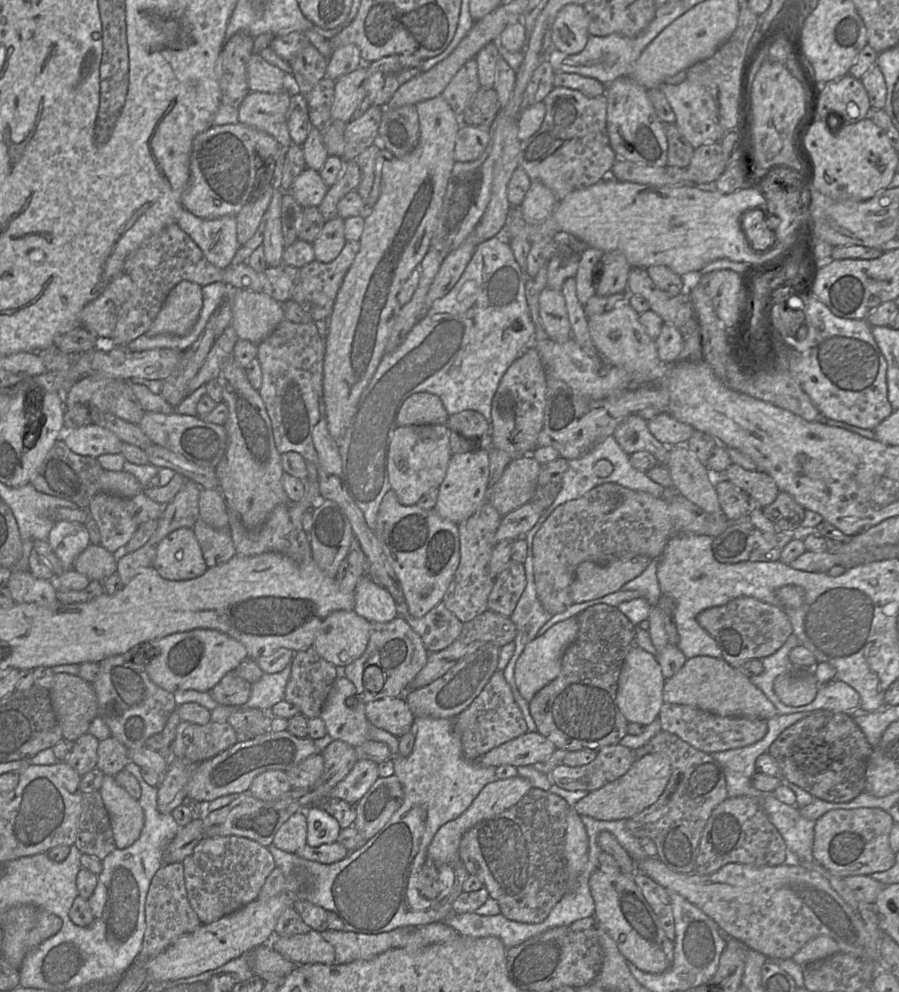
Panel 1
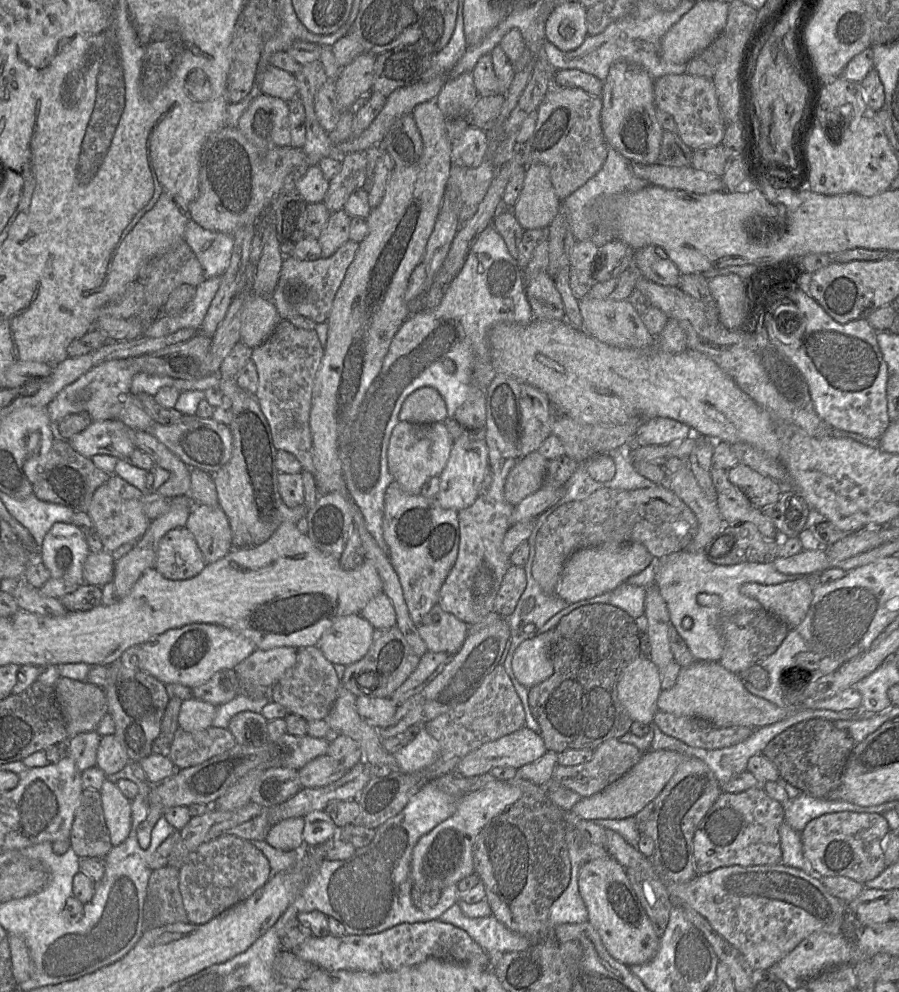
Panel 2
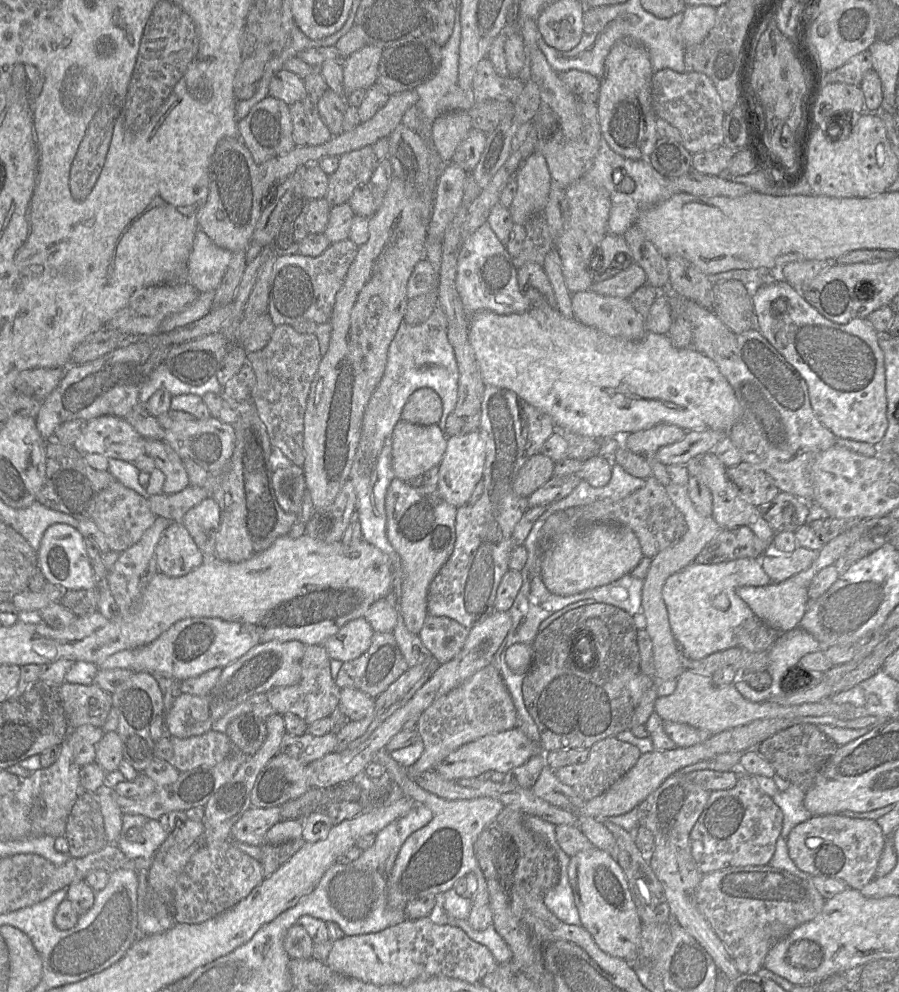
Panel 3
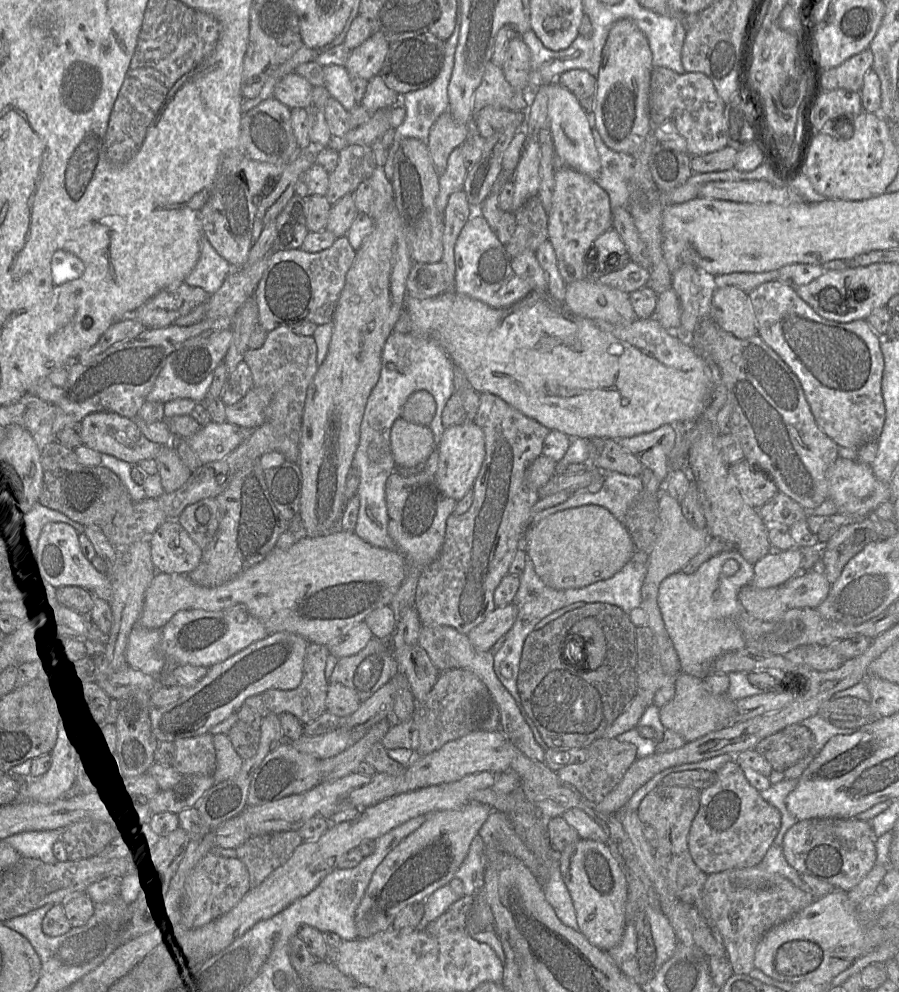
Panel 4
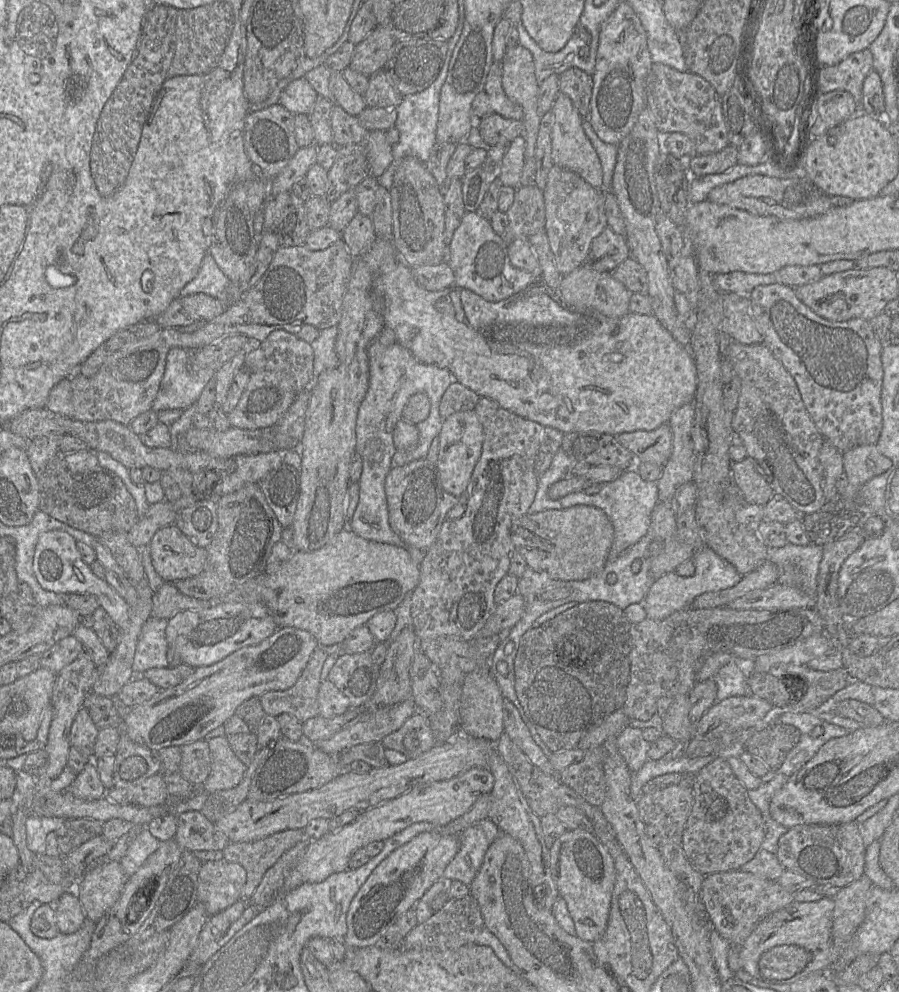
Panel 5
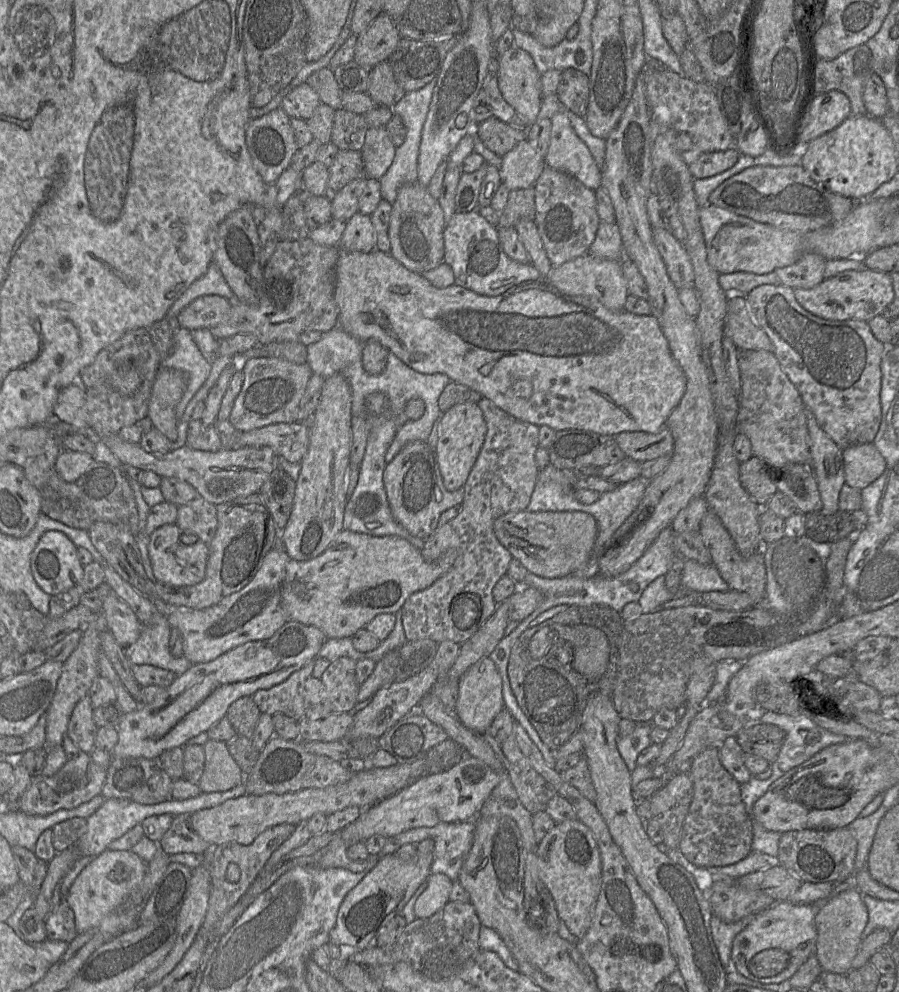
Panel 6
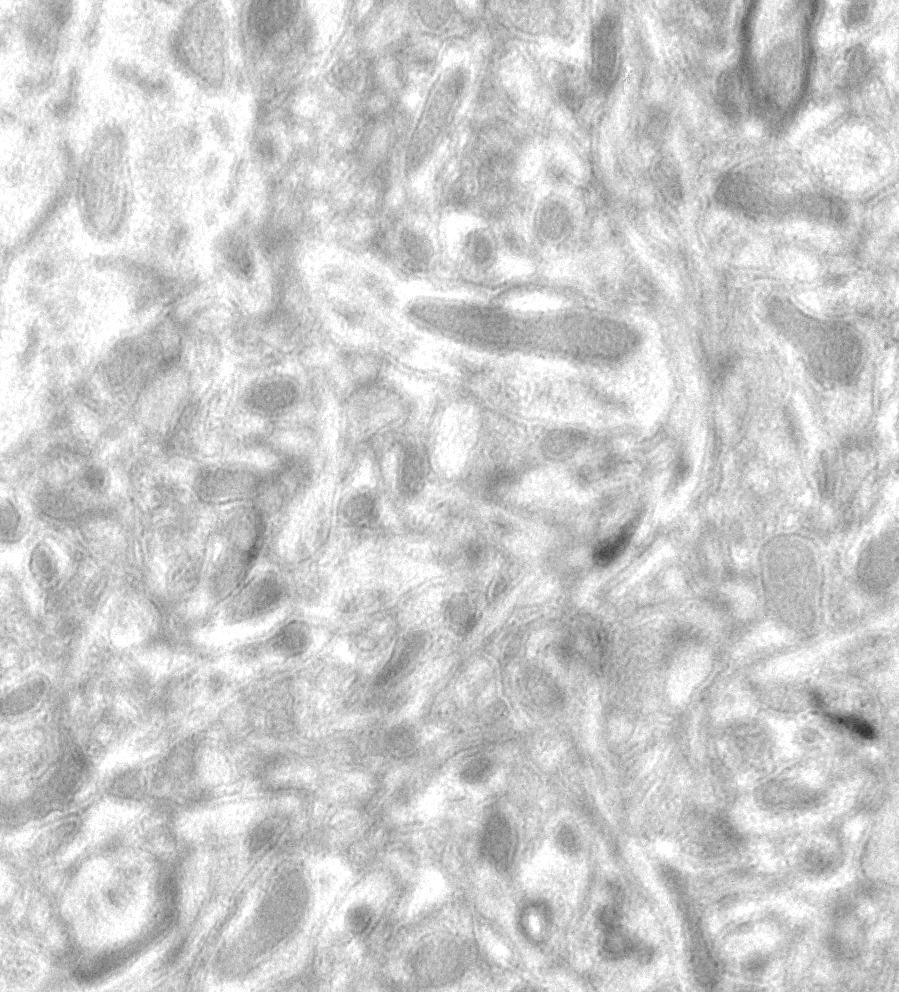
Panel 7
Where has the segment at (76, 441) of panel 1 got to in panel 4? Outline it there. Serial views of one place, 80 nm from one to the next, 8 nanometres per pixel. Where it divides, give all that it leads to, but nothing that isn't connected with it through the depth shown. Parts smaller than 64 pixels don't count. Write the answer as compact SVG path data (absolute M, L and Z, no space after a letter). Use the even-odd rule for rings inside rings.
M96 412L81 421L82 445L101 454L108 454L132 465L142 460L155 459L162 445L149 441L141 432L134 419L113 412Z

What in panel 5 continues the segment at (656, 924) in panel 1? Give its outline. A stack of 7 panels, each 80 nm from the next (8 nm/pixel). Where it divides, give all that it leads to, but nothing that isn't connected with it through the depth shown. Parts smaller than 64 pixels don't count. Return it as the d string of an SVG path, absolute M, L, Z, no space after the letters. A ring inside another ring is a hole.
M567 830L560 838L560 855L555 883L575 925L576 936L594 943L605 933L612 891L615 884L614 861L594 833L585 830Z

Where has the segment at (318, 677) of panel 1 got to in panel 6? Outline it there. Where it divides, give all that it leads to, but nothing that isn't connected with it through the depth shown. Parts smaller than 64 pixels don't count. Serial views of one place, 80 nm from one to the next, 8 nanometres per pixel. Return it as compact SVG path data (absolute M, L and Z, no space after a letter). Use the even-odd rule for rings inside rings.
M312 659L283 682L269 689L256 691L251 697L260 712L271 716L281 713L297 722L305 718L305 682L313 677L314 664L315 659Z

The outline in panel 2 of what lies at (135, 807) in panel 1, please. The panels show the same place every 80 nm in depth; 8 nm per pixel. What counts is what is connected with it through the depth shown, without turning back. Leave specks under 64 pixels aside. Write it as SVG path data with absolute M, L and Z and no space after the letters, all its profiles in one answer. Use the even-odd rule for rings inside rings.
M108 779L104 780L99 792L111 844L118 846L127 839L131 830L132 801Z

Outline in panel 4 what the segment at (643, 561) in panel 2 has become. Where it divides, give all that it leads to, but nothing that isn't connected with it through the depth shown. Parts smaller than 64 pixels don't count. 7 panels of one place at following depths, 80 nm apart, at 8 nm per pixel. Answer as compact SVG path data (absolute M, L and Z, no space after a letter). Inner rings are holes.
M584 505L554 513L535 524L530 524L523 533L522 547L532 560L535 572L549 587L565 590L581 588L606 580L620 571L633 557L636 547L627 528L607 509L598 505Z

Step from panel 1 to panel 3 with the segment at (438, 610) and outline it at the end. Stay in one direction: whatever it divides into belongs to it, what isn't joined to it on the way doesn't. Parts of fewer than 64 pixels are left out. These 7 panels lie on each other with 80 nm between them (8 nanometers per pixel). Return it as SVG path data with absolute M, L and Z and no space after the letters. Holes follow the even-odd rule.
M427 614L418 633L424 646L441 665L453 659L463 648L469 629L445 616Z

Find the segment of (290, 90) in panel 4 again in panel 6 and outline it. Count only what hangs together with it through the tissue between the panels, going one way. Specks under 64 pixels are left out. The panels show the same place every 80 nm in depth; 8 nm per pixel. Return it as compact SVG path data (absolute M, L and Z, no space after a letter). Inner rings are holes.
M305 82L284 97L281 108L290 118L307 121L321 103L318 93Z

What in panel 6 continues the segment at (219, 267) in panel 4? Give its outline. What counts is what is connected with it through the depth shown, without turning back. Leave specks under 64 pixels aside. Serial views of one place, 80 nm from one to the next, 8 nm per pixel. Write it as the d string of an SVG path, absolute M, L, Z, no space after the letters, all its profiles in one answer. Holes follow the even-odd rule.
M214 261L209 265L206 273L194 281L171 306L165 318L169 320L172 326L176 327L176 325L179 325L177 322L179 313L192 301L205 295L221 296L227 299L232 305L236 302L233 291Z

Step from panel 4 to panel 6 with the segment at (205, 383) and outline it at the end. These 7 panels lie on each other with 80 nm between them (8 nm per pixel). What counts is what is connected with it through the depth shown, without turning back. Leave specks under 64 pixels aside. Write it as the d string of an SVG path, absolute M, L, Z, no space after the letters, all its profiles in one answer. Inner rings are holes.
M176 325L174 327L173 349L162 361L161 367L178 369L185 372L188 376L186 390L175 408L175 415L179 421L188 403L209 377L212 364L202 355L193 340L191 331Z

